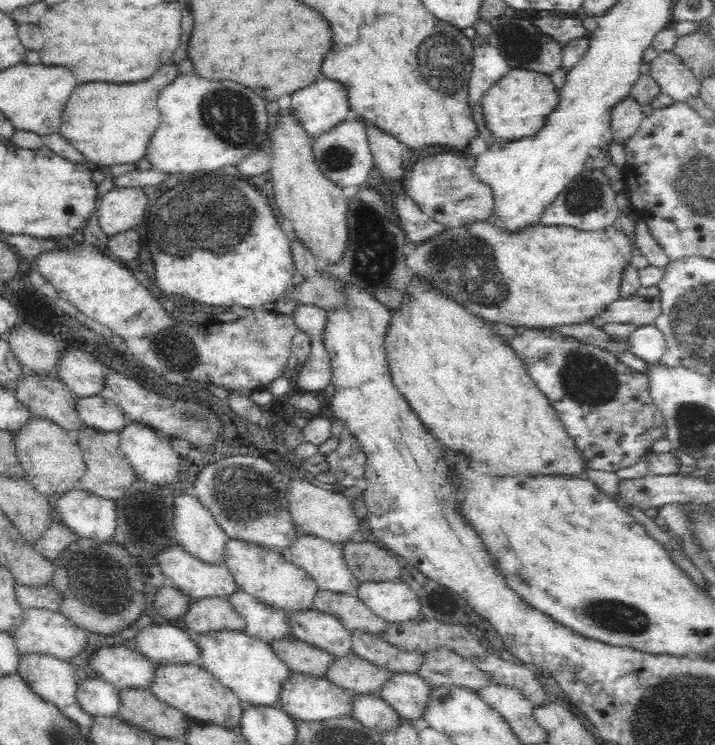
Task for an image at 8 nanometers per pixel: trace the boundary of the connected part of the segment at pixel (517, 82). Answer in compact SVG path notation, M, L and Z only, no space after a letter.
M514 68L504 74L481 100L485 124L500 141L520 140L536 134L546 124L546 118L557 109L559 88L548 73Z

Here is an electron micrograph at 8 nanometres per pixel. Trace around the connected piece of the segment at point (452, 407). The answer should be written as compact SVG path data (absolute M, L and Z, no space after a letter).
M412 274L403 294L402 304L390 312L385 337L387 362L394 385L428 430L442 438L448 448L468 450L474 458L492 462L498 474L583 475L586 466L582 455L511 343L498 334L497 326L445 294L426 275Z

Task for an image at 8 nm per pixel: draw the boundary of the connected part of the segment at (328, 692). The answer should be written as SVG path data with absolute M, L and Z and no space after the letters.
M290 671L282 682L278 705L292 718L323 721L332 717L351 715L351 696L325 676L314 676Z

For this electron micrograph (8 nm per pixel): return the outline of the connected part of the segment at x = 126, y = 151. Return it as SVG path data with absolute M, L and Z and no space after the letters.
M178 62L164 64L152 78L138 84L92 82L74 88L62 114L60 134L96 166L135 163L146 156L146 148L161 118L156 106L159 92L178 76Z

